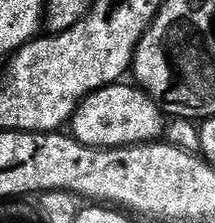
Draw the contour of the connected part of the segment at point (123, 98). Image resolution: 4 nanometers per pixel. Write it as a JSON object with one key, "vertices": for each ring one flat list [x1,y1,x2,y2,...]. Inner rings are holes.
{"vertices":[[111,84,108,88,91,92,82,101,70,121,71,135,79,144,91,148,129,148,132,144,146,144,157,139,156,116,159,112,152,112,157,101,144,104,149,93,129,84]]}

